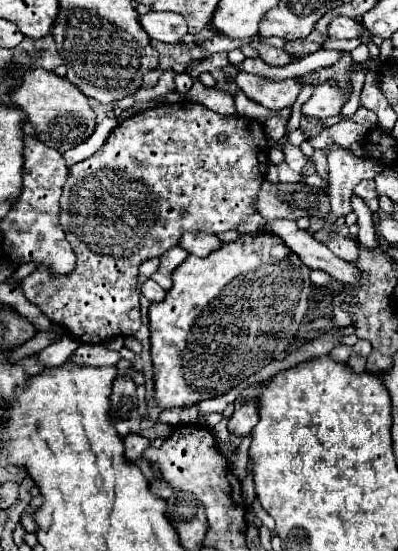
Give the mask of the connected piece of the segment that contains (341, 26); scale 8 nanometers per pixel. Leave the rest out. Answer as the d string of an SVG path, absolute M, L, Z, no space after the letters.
M337 16L329 24L329 36L339 38L339 40L349 40L349 38L359 38L363 34L363 26L357 20Z

